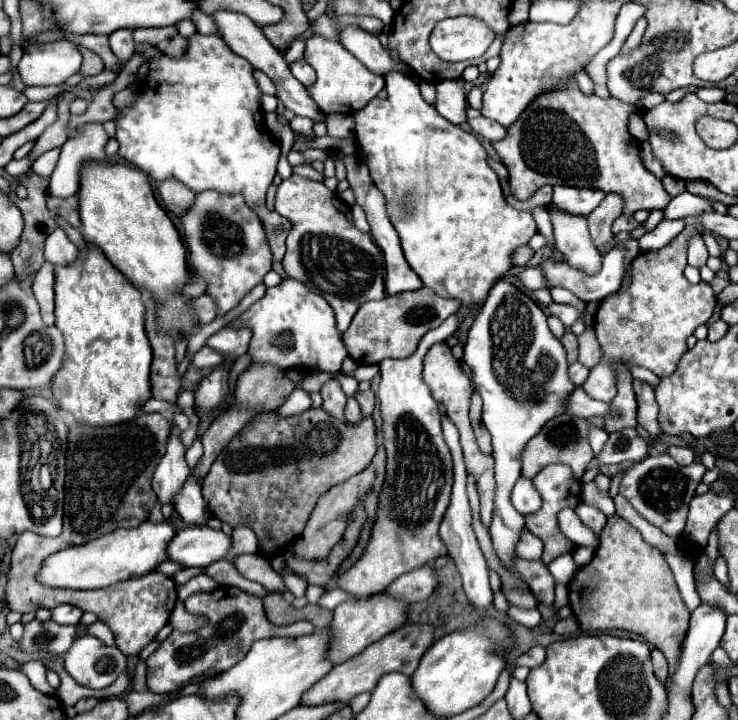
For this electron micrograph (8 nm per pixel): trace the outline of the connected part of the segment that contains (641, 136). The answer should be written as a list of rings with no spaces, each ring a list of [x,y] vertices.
[[[631,114],[631,116],[629,116],[629,132],[631,132],[631,136],[635,136],[637,140],[647,140],[647,138],[649,138],[649,128],[647,128],[647,124],[643,122],[641,114]]]

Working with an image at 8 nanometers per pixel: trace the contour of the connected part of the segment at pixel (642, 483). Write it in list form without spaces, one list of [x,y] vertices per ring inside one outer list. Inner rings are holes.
[[[647,458],[643,462],[637,462],[623,470],[623,478],[619,484],[619,494],[627,498],[627,502],[653,526],[661,528],[667,536],[677,538],[683,532],[689,502],[695,496],[695,488],[701,482],[701,476],[705,474],[705,466],[701,462],[693,462],[689,468],[647,468]],[[663,474],[665,482],[663,484]]]

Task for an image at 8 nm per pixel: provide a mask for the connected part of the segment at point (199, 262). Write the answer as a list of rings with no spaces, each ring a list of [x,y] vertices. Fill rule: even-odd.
[[[207,190],[197,194],[193,208],[181,222],[191,270],[207,280],[207,292],[217,300],[219,314],[229,312],[253,286],[263,282],[263,276],[271,270],[273,256],[257,214],[245,206],[241,196],[221,196]]]

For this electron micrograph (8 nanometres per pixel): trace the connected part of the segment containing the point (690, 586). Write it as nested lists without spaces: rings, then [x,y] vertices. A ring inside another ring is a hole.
[[[663,554],[669,568],[673,570],[673,576],[675,576],[675,582],[679,586],[679,592],[683,596],[683,602],[687,604],[687,608],[693,612],[699,604],[701,604],[701,598],[695,590],[695,578],[693,578],[693,562],[687,560],[685,556],[679,556],[679,554]]]

